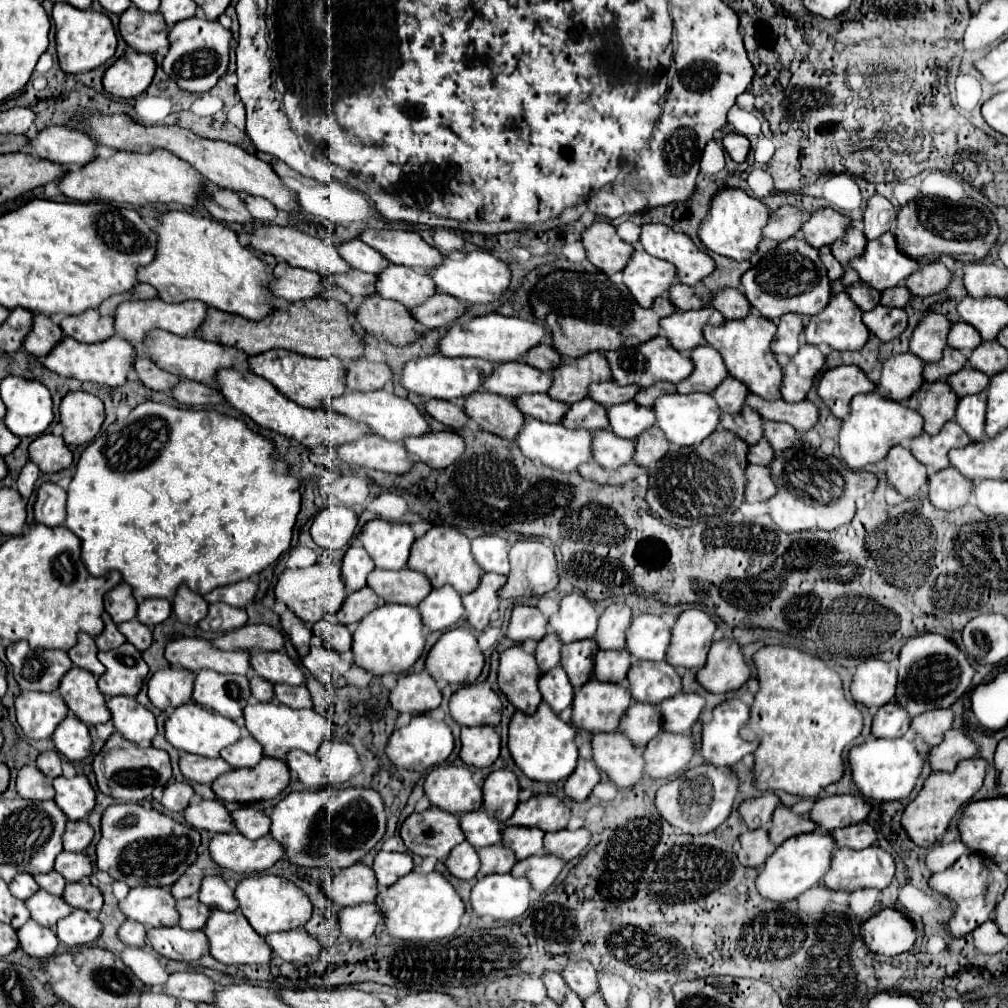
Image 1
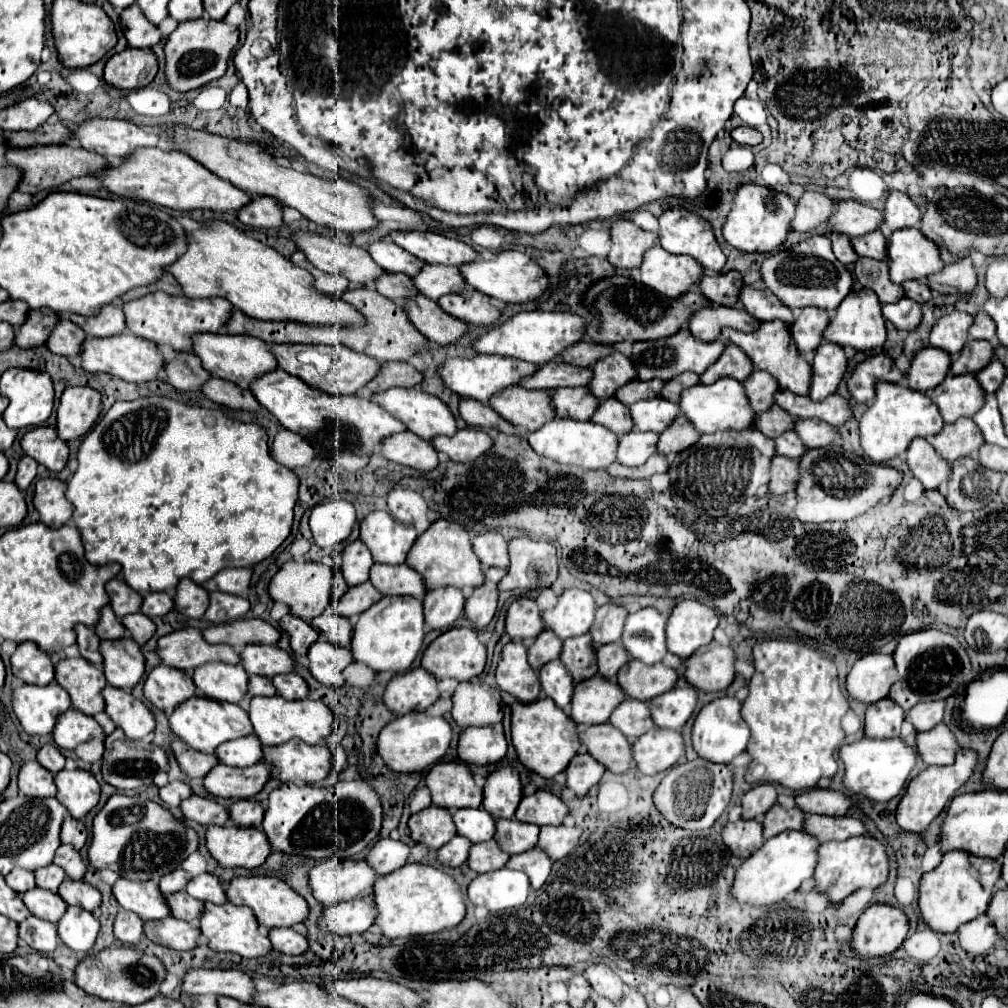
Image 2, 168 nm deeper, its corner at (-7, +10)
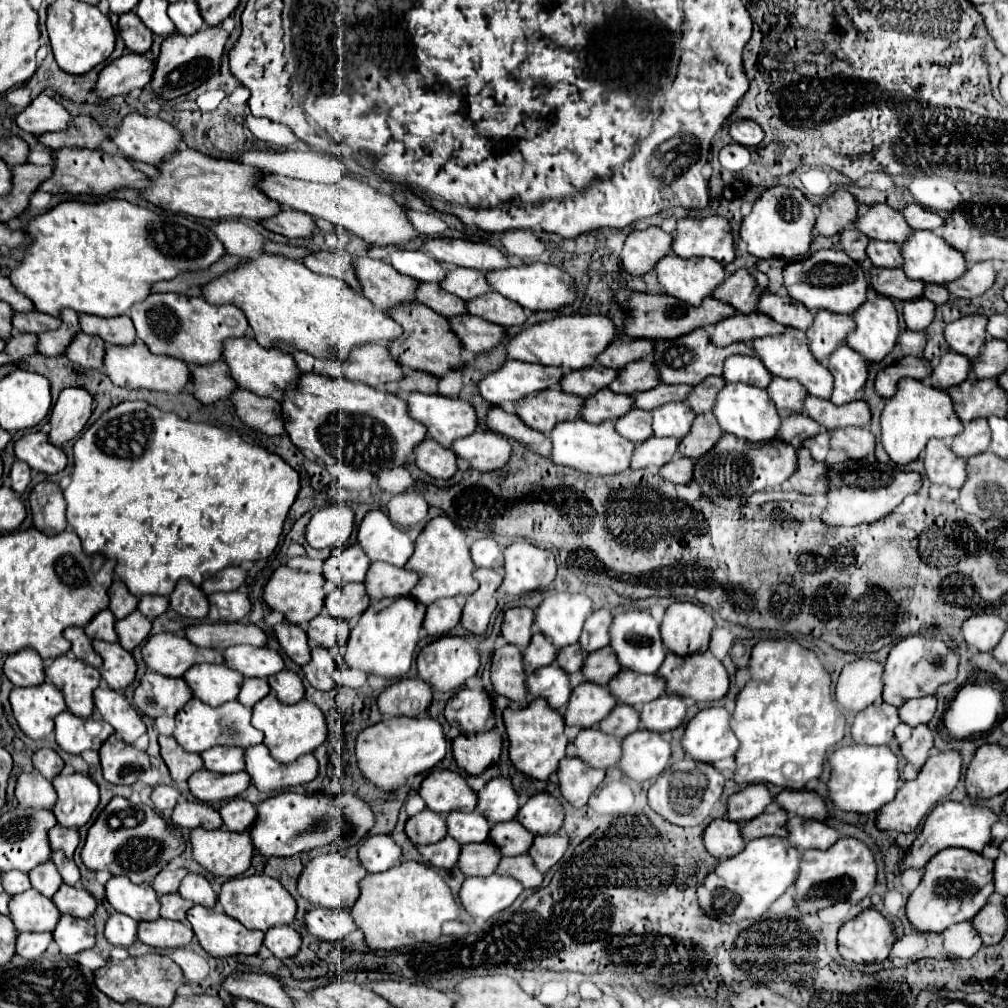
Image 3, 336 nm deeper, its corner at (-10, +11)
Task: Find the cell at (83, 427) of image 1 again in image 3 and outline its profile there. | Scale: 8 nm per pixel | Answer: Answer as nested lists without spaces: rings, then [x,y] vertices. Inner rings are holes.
[[[81,387],[63,389],[51,411],[51,443],[63,445],[75,439],[93,413],[93,397]]]

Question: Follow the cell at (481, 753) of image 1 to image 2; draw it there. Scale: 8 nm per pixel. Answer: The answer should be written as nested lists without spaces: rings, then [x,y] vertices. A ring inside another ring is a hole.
[[[502,724],[496,726],[474,726],[460,732],[458,758],[466,764],[486,766],[496,764],[506,756],[506,736]]]

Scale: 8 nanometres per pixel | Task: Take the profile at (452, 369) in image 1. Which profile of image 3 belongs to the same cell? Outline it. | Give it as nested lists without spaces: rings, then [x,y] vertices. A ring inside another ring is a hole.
[[[505,361],[497,371],[487,373],[477,389],[491,405],[505,401],[515,403],[527,395],[535,395],[551,385],[559,385],[563,369],[547,365],[527,365],[523,361]]]

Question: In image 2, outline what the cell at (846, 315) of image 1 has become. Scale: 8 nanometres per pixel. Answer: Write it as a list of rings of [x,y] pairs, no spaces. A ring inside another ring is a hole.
[[[862,288],[862,292],[852,292],[838,306],[836,316],[828,324],[828,330],[824,332],[824,338],[828,342],[840,344],[840,346],[850,346],[850,348],[856,348],[862,352],[880,348],[886,342],[886,326],[884,326],[884,316],[882,316],[880,308],[882,308],[880,300],[876,298],[876,294],[872,290]]]

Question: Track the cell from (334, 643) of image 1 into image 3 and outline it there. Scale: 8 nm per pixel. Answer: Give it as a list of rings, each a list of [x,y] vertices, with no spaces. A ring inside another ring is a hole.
[[[317,615],[307,629],[309,639],[313,639],[313,643],[321,645],[321,647],[335,647],[337,645],[337,619],[331,615]]]

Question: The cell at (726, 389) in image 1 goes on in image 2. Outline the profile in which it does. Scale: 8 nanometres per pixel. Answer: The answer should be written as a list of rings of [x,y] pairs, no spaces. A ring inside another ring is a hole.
[[[754,370],[754,374],[750,374],[748,380],[744,380],[744,388],[752,402],[752,408],[756,412],[766,412],[774,406],[774,394],[780,390],[780,384],[768,372]]]

